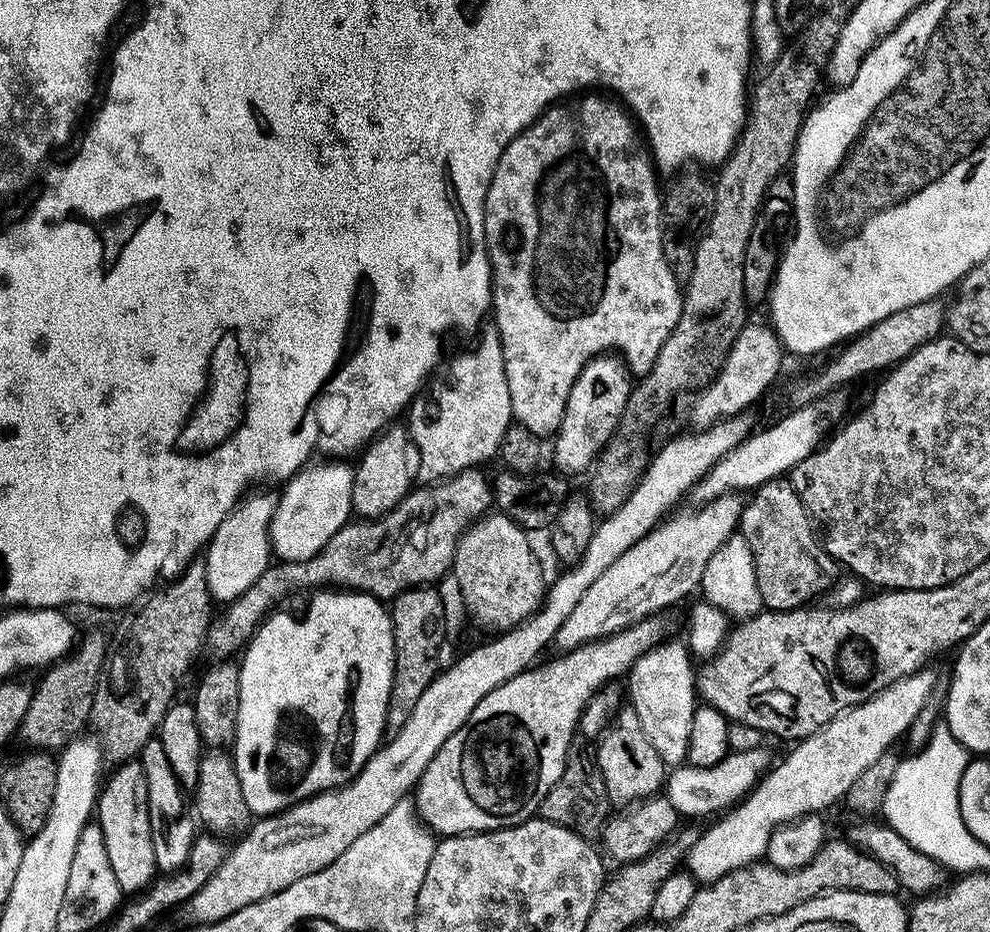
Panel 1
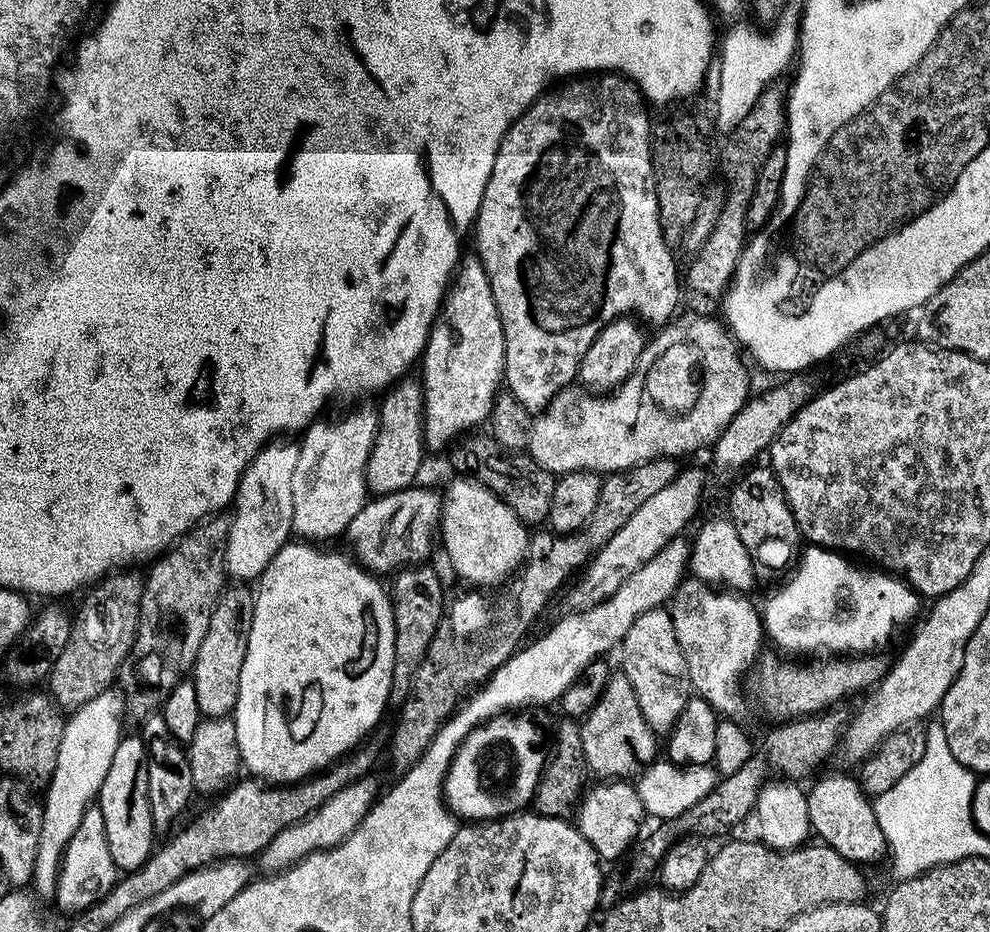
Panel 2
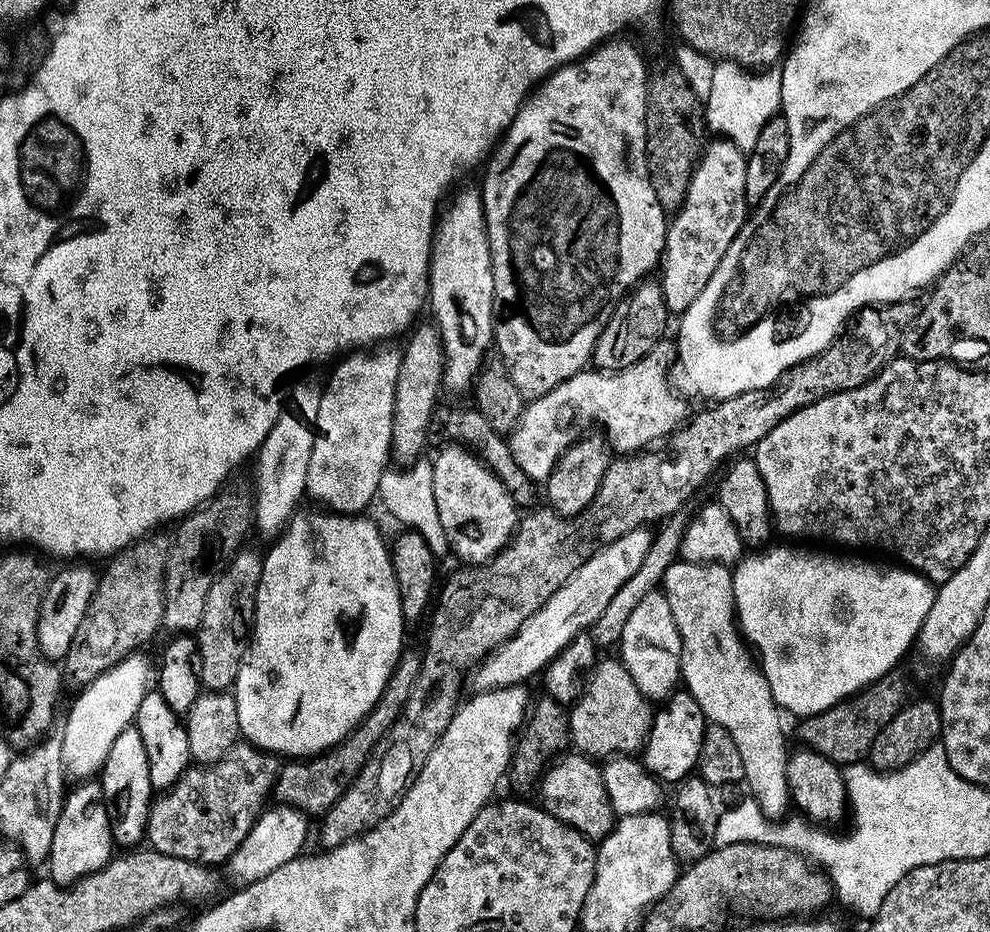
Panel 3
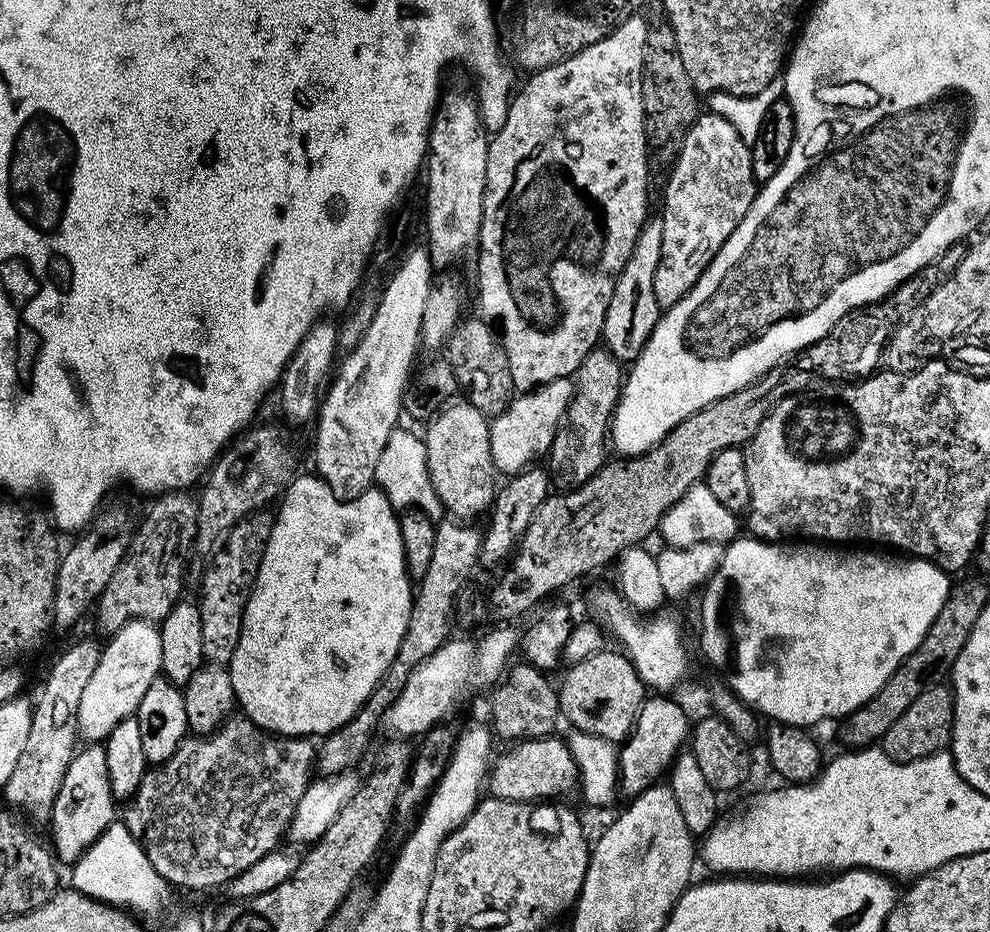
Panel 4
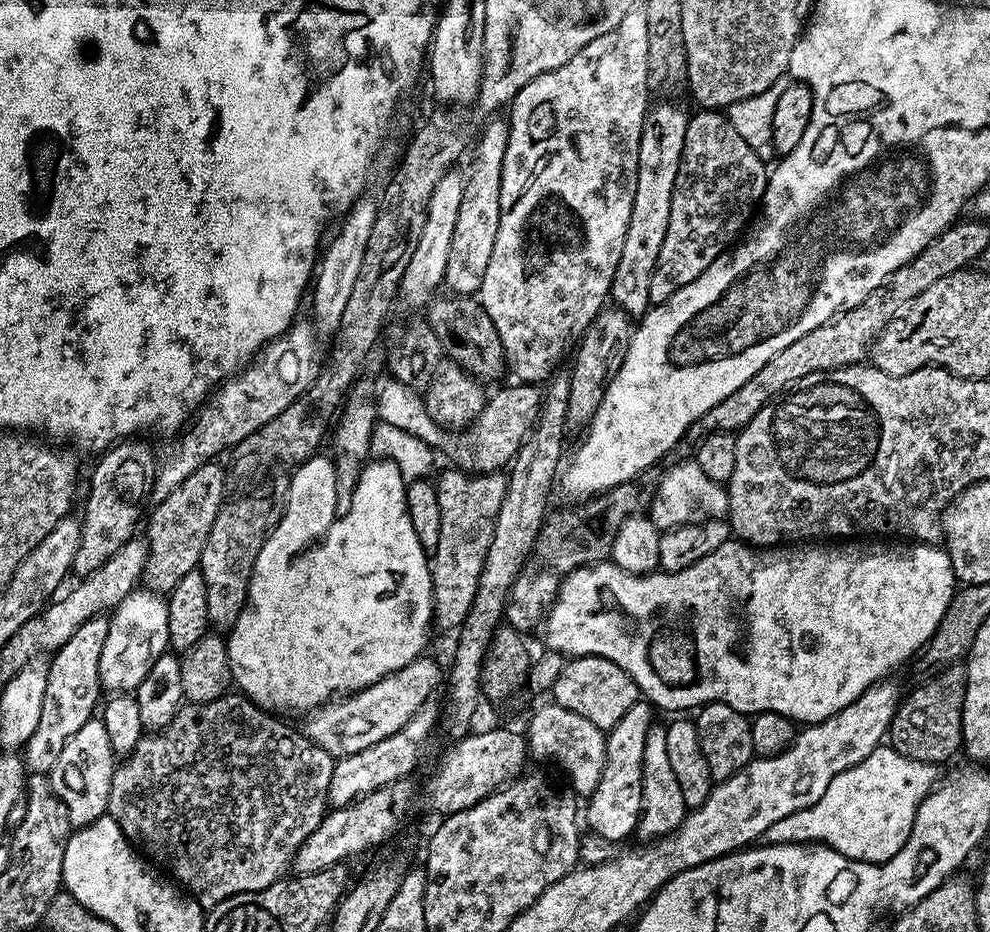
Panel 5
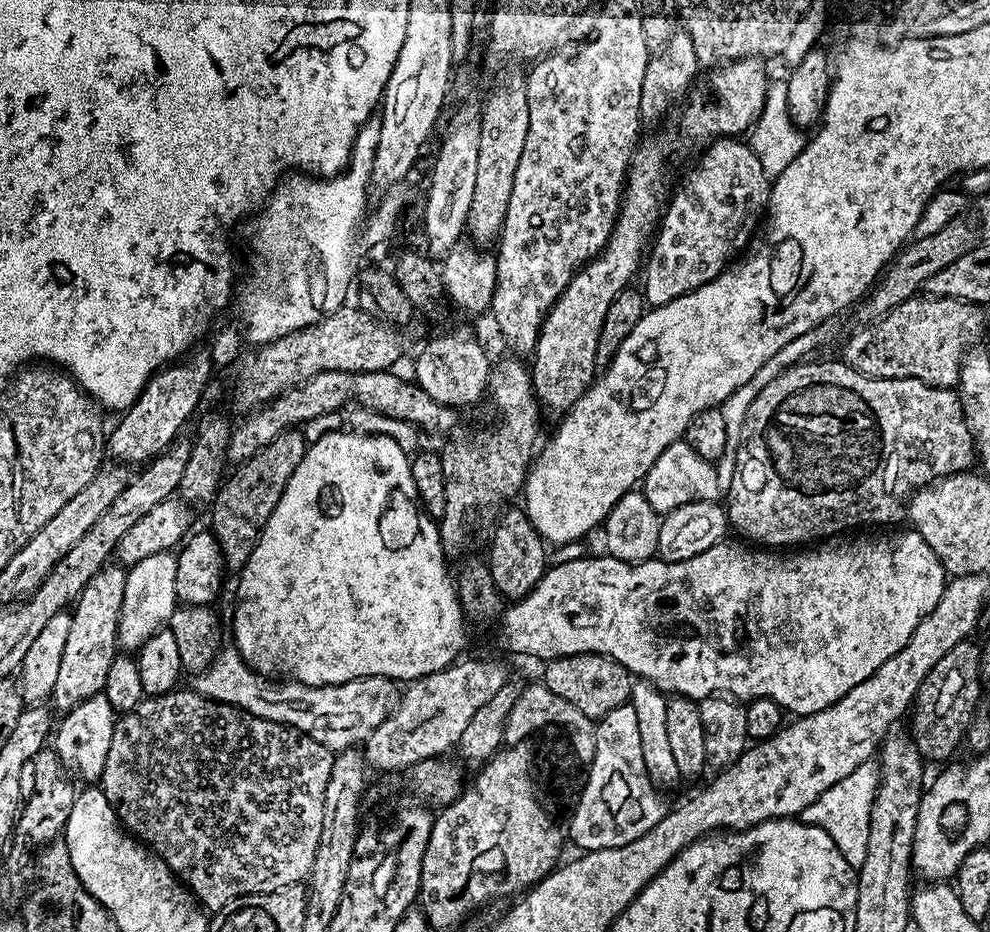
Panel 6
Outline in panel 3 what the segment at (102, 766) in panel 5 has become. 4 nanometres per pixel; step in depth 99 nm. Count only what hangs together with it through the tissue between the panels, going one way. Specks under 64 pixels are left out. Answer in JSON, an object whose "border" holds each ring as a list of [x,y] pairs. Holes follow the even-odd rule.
{"border":[[[80,782],[75,786],[77,788],[64,797],[58,826],[54,826],[54,843],[46,861],[47,875],[61,886],[74,885],[82,877],[100,872],[114,856],[110,818],[106,814],[106,802],[99,783]]]}

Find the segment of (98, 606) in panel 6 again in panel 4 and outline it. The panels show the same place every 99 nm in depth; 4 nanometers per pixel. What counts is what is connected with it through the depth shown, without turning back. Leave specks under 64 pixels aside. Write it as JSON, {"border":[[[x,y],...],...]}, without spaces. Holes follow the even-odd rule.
{"border":[[[80,640],[77,644],[72,644],[56,661],[52,664],[52,669],[48,672],[48,677],[44,680],[44,689],[40,692],[40,697],[35,697],[32,710],[32,721],[30,722],[30,738],[26,738],[26,747],[22,749],[22,754],[18,757],[18,762],[14,766],[14,774],[10,774],[10,782],[2,790],[2,796],[9,800],[13,809],[19,810],[29,820],[51,821],[54,798],[58,798],[58,790],[62,786],[62,778],[66,778],[66,770],[70,766],[73,756],[78,751],[78,702],[82,702],[82,694],[86,690],[86,682],[90,682],[90,674],[100,661],[101,645],[95,644],[92,640]]]}

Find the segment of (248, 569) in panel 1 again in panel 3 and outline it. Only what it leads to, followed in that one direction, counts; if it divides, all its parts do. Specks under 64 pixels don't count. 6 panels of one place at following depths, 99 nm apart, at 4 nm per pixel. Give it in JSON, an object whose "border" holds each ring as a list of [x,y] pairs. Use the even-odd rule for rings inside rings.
{"border":[[[297,379],[292,389],[287,389],[282,407],[270,434],[260,443],[255,457],[256,492],[254,491],[254,528],[267,538],[275,538],[288,527],[293,512],[301,507],[300,499],[306,496],[306,470],[310,466],[310,450],[314,450],[314,427],[318,406],[324,389],[321,381]]]}

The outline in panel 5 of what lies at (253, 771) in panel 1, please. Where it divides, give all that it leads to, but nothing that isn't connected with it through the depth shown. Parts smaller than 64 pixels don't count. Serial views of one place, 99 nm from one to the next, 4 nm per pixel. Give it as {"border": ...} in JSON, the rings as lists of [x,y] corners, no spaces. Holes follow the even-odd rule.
{"border":[[[324,454],[311,456],[305,464],[299,465],[291,473],[288,481],[288,502],[284,506],[282,518],[276,528],[268,535],[268,540],[258,554],[258,562],[254,562],[254,570],[250,578],[248,600],[244,603],[242,614],[235,628],[227,633],[228,661],[232,667],[232,678],[235,687],[252,703],[273,714],[284,714],[291,708],[315,710],[327,704],[337,694],[351,694],[361,688],[378,682],[383,676],[402,670],[410,662],[421,659],[425,655],[424,647],[428,644],[428,627],[433,627],[432,618],[432,570],[429,553],[425,552],[418,534],[414,530],[414,522],[410,522],[410,514],[406,506],[406,481],[404,475],[394,466],[392,460],[376,458],[373,464],[365,463],[360,470],[360,478],[356,488],[347,501],[348,513],[336,516],[336,464],[328,461]]]}

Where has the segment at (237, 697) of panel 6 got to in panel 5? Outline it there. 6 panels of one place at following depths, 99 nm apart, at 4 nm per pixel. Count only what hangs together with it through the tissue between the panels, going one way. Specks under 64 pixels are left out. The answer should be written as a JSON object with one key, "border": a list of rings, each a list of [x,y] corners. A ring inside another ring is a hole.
{"border":[[[421,658],[402,666],[402,670],[392,672],[388,676],[383,676],[378,682],[370,686],[361,688],[358,692],[341,695],[327,704],[320,705],[319,708],[307,713],[308,721],[302,724],[304,735],[310,737],[322,750],[326,750],[333,758],[358,754],[358,750],[366,750],[366,746],[374,746],[374,742],[382,742],[382,738],[390,738],[390,734],[398,734],[402,726],[414,718],[414,714],[423,704],[429,703],[432,691],[436,687],[441,687],[442,672],[434,661],[429,658]]]}

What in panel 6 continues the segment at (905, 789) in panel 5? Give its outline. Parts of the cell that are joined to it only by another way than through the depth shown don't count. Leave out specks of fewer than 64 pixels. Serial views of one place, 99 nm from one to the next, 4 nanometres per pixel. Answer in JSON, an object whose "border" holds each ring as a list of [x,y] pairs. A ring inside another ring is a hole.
{"border":[[[869,762],[858,766],[854,774],[846,774],[842,782],[830,786],[806,810],[802,810],[799,819],[805,824],[817,824],[830,838],[834,838],[834,846],[846,858],[846,862],[854,870],[859,870],[866,858],[866,842],[870,830],[870,810],[876,797],[876,788],[880,785],[880,769],[875,763]]]}

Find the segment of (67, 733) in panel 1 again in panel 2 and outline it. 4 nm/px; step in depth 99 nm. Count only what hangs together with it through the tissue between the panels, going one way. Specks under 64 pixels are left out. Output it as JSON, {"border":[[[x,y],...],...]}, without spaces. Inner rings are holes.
{"border":[[[117,570],[105,576],[95,586],[89,587],[86,592],[88,597],[80,604],[80,613],[75,613],[70,638],[66,638],[66,646],[62,646],[62,654],[58,654],[46,678],[48,695],[56,701],[56,707],[65,713],[76,712],[86,706],[86,702],[98,698],[98,694],[109,691],[119,677],[122,662],[128,657],[128,652],[136,640],[136,628],[140,625],[140,599],[145,577],[132,571],[136,570]]]}

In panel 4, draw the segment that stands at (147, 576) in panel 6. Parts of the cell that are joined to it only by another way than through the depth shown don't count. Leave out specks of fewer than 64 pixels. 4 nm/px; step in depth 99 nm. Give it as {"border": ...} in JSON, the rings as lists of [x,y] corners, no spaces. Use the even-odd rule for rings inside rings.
{"border":[[[130,620],[117,632],[111,633],[112,640],[103,645],[100,661],[90,674],[90,682],[86,682],[86,690],[82,694],[82,702],[78,702],[78,722],[76,723],[79,735],[85,736],[88,742],[103,742],[109,734],[127,716],[133,715],[142,702],[142,694],[161,675],[162,642],[160,629],[155,623],[146,620]]]}

